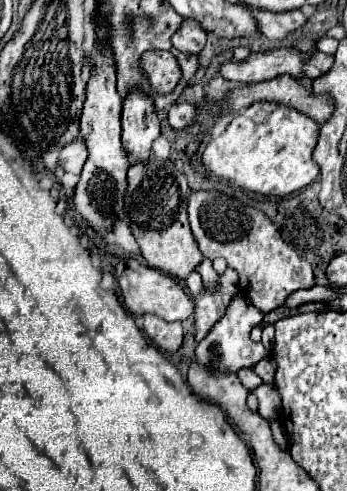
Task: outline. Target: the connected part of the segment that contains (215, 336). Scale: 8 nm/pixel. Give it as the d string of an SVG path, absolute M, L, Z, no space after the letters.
M236 294L232 298L226 314L212 326L212 330L206 334L206 338L202 338L202 342L198 342L196 360L200 364L222 368L222 370L228 370L228 372L238 372L240 368L254 366L256 362L260 362L268 354L266 348L262 346L262 342L250 340L250 330L256 324L260 324L262 318L264 318L264 314L256 306L252 306L242 294Z

